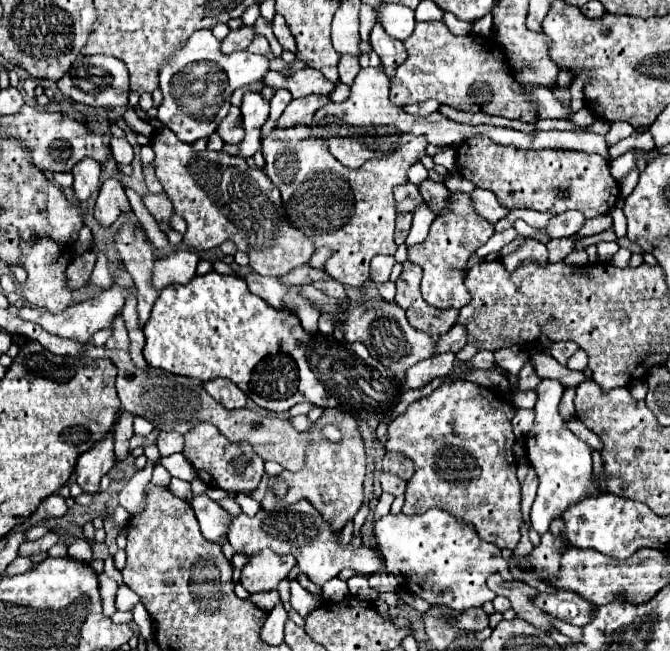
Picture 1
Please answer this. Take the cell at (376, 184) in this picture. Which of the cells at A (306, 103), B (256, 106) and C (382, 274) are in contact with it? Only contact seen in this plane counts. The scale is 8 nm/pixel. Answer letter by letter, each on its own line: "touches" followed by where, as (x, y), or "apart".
A: touches (293, 125)
B: touches (260, 142)
C: touches (373, 257)

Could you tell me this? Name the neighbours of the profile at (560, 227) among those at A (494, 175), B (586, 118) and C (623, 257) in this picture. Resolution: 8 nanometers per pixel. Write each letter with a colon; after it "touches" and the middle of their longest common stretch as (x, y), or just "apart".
A: touches (573, 209)
B: apart
C: apart

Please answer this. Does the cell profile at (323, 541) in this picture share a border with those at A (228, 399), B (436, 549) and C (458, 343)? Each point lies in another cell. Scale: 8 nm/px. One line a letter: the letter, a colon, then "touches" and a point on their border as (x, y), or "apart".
A: apart
B: touches (381, 556)
C: apart

